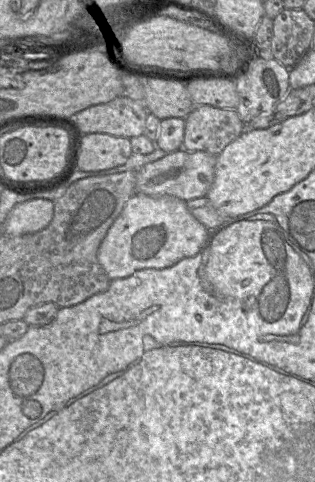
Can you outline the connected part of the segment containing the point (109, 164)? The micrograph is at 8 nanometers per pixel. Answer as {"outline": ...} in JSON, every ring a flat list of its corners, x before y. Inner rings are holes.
{"outline":[[103,133,84,134,77,167,80,171,101,171,124,165,132,156,131,139]]}

